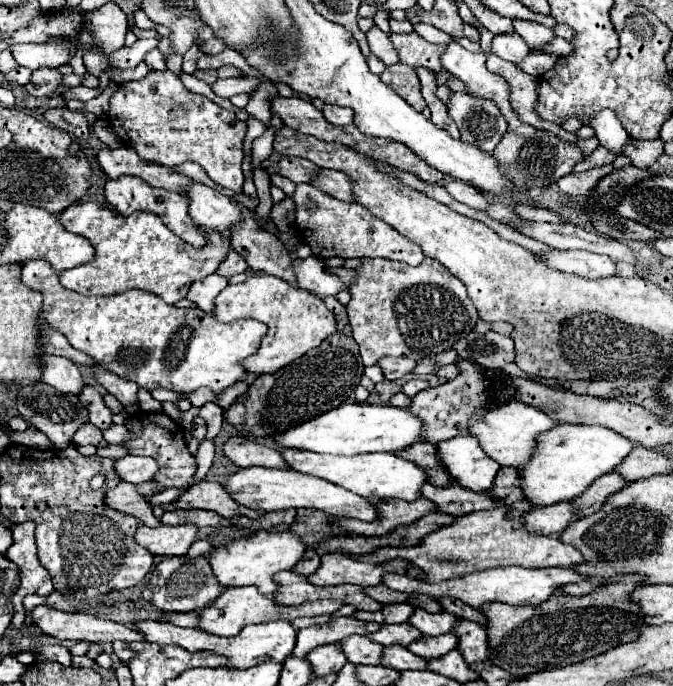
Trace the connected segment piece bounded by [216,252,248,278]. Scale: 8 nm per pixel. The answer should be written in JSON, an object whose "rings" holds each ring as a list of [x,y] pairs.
{"rings":[[[230,252],[226,258],[224,258],[224,262],[220,264],[220,268],[216,270],[220,276],[226,276],[226,278],[230,278],[230,276],[234,276],[234,274],[240,274],[240,272],[244,272],[248,266],[246,266],[246,262],[244,262],[244,258],[240,256],[240,254],[236,254],[236,252]]]}

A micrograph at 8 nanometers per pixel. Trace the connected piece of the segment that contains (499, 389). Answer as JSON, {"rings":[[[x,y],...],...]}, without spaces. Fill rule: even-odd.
{"rings":[[[460,360],[458,366],[460,366],[460,374],[454,380],[450,380],[450,382],[438,386],[438,388],[428,388],[428,390],[418,392],[410,400],[410,404],[406,406],[406,410],[410,414],[414,414],[422,420],[422,438],[430,444],[450,440],[458,434],[464,434],[466,428],[468,428],[466,424],[468,424],[468,420],[470,420],[470,416],[474,414],[476,408],[506,404],[514,396],[512,386],[502,384],[502,380],[496,380],[496,382],[488,380],[478,364],[468,362],[468,360]]]}

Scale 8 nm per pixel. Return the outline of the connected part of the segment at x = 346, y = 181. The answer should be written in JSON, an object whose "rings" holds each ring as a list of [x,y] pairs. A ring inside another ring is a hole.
{"rings":[[[320,170],[318,176],[314,176],[314,180],[310,184],[314,184],[318,190],[322,190],[338,200],[354,202],[350,178],[338,170]]]}

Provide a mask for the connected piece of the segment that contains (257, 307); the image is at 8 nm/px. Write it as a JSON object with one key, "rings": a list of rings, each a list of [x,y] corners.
{"rings":[[[252,274],[242,284],[228,284],[214,300],[214,318],[218,322],[254,318],[268,326],[258,352],[242,360],[246,372],[252,374],[278,372],[334,334],[334,314],[324,306],[322,298],[316,298],[308,290],[298,290],[284,280],[276,280],[270,274]]]}

